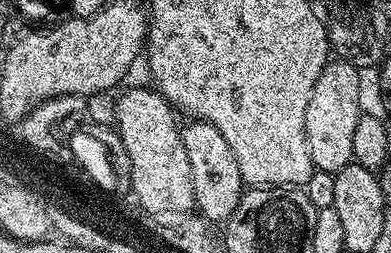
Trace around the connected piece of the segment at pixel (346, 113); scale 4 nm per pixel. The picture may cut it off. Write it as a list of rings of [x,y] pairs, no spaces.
[[[329,61],[322,73],[318,73],[318,81],[314,81],[314,93],[310,93],[310,105],[306,105],[306,145],[310,149],[312,166],[317,172],[335,173],[353,162],[354,129],[358,129],[362,114],[360,75],[361,68],[350,61]]]

